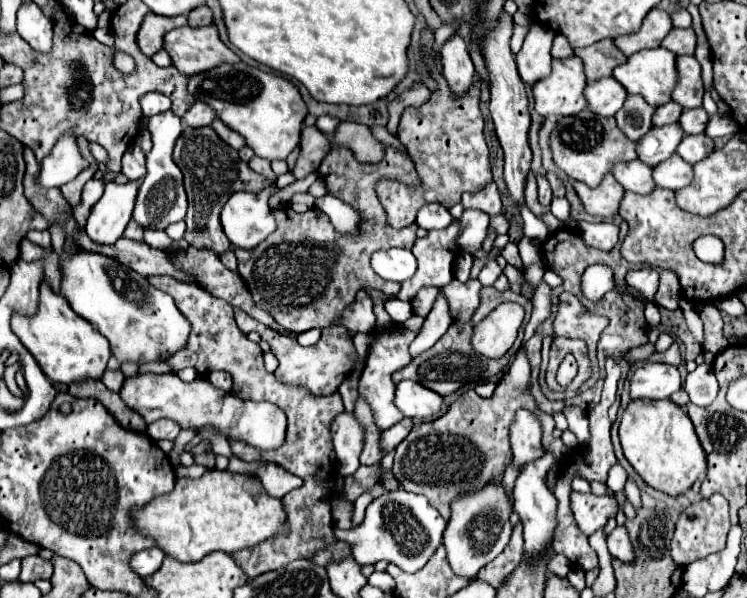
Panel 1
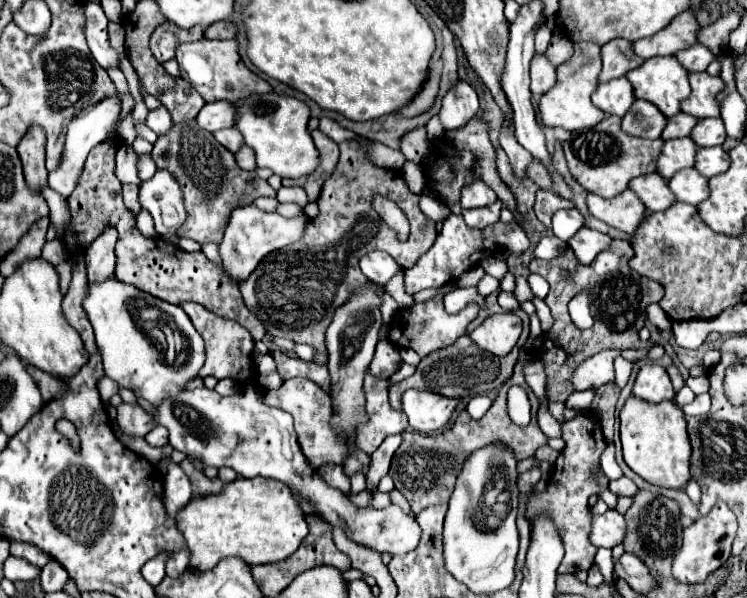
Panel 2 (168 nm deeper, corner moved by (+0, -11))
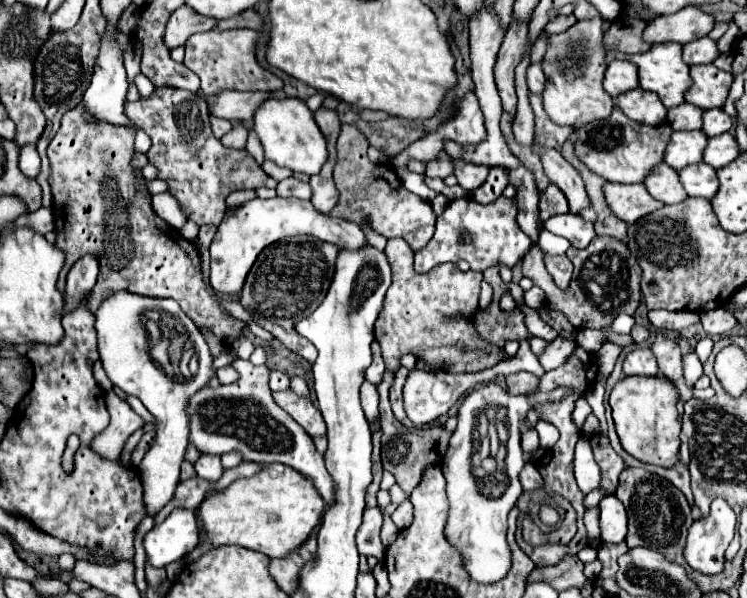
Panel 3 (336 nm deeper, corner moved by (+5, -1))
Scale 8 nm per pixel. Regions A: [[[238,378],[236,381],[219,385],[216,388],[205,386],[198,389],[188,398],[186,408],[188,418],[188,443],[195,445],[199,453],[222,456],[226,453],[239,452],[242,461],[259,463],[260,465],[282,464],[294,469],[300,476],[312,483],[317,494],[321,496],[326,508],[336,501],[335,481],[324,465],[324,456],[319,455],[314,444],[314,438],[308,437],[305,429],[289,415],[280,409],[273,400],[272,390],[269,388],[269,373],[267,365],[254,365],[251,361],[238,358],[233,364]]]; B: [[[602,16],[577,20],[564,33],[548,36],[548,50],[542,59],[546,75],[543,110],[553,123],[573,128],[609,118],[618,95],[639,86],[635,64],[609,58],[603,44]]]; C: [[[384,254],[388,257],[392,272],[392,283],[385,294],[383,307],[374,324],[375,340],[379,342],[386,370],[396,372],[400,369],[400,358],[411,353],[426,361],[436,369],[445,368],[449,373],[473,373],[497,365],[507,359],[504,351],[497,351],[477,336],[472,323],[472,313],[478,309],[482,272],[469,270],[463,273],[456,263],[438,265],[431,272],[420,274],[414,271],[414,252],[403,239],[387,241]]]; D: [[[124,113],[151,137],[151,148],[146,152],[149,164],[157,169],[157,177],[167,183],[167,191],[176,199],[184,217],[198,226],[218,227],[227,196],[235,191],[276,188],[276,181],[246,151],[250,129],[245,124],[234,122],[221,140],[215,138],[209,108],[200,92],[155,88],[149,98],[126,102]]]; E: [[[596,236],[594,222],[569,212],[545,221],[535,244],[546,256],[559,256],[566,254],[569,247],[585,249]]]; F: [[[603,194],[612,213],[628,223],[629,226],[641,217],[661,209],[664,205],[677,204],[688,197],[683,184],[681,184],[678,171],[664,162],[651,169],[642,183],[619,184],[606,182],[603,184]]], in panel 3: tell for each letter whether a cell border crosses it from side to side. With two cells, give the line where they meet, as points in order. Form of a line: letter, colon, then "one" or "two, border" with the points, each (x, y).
A: one
B: two, border (607, 58), (603, 69), (601, 85), (602, 89), (614, 101)
C: one
D: two, border (220, 140), (224, 146), (245, 149)
E: two, border (543, 228), (563, 236), (572, 246)
F: two, border (642, 181), (646, 190), (664, 204)

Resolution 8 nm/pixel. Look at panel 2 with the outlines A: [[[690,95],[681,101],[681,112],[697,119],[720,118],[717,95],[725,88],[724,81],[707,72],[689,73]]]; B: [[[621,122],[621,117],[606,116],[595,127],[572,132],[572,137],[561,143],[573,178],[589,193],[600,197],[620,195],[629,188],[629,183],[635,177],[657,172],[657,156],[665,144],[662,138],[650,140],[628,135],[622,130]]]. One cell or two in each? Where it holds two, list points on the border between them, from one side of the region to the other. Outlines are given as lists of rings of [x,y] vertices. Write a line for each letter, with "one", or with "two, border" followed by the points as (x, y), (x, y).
A: one
B: one

